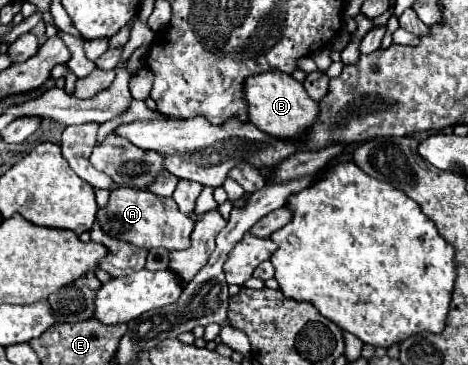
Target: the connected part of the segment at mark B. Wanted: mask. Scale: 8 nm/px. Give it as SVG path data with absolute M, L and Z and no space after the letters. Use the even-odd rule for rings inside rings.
M268 70L248 76L244 80L242 94L248 104L250 122L270 136L296 138L316 120L318 114L318 104L306 94L304 86L298 80L294 80L290 74L284 74L280 70Z

